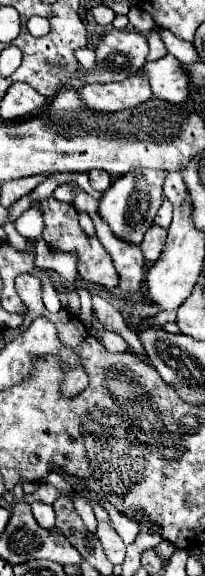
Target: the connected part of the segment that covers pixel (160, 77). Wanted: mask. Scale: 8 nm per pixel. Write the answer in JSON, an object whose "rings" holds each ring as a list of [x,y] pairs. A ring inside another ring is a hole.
{"rings":[[[165,55],[163,59],[147,63],[141,69],[141,75],[143,79],[147,79],[157,99],[169,103],[181,103],[183,99],[187,99],[187,75],[173,55]]]}

